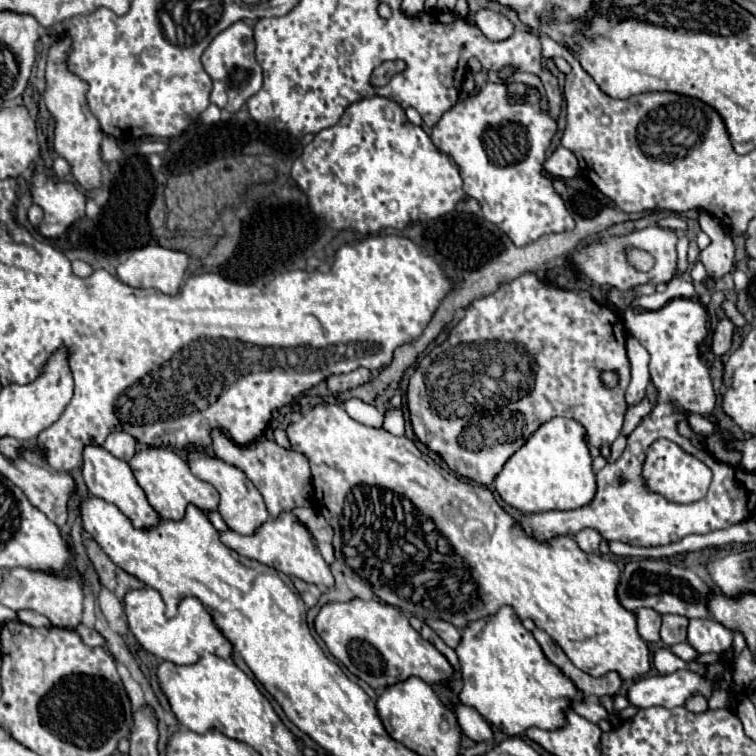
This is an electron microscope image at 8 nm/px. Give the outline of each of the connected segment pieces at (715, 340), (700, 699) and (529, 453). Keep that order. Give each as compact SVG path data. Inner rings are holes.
M720 318L712 334L712 346L710 346L712 352L718 356L726 354L732 344L732 334L734 334L734 324L728 318Z
M692 696L688 702L686 702L686 708L690 712L696 712L696 714L702 714L708 710L708 700L704 696Z
M554 418L542 424L542 428L538 428L538 432L510 456L496 476L494 488L506 504L520 512L576 510L590 504L596 494L596 478L582 424L566 418Z

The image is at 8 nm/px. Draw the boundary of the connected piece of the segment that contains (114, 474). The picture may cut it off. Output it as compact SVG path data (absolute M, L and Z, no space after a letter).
M86 446L86 450L84 450L84 464L82 464L82 476L84 476L84 482L86 482L88 490L94 496L106 500L108 504L114 504L124 516L130 518L130 522L136 528L150 530L150 528L160 524L158 512L154 512L150 502L146 500L146 494L138 486L138 482L134 480L134 474L132 474L128 462L114 458L110 452L106 452L100 446Z

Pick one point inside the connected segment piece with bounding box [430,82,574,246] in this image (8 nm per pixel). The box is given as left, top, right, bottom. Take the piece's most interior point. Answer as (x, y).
(499, 145)

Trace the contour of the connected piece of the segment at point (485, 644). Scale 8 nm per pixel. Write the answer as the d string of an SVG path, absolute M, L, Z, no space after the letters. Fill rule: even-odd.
M502 608L496 616L464 628L456 654L462 664L460 702L472 706L490 726L508 736L520 736L532 726L542 730L564 728L564 712L572 710L574 702L586 700L584 692L546 658L532 632L524 630L512 608Z

